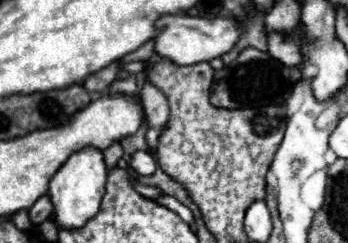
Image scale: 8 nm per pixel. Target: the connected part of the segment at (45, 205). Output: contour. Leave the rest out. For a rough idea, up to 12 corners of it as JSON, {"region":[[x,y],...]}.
{"region":[[48,195],[30,207],[30,219],[38,223],[46,221],[54,211]]}

